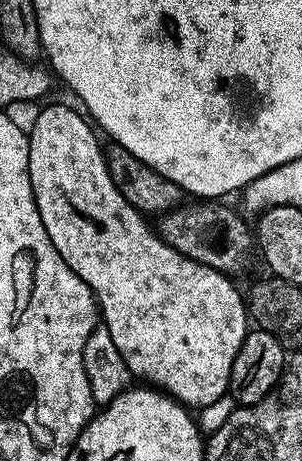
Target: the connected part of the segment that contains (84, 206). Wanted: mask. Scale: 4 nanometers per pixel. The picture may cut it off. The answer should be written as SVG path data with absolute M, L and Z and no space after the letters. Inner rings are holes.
M49 105L34 119L33 129L28 130L29 174L39 219L43 219L43 227L47 227L47 235L51 235L51 243L55 243L55 251L59 251L63 263L67 263L67 267L71 267L71 271L75 271L75 275L79 275L79 279L83 279L83 283L87 283L87 287L96 297L100 320L103 322L104 328L108 329L111 340L115 342L115 347L119 347L119 355L123 355L130 374L134 378L142 377L145 380L142 382L160 389L162 393L168 393L170 397L174 397L176 401L186 407L213 405L221 396L224 398L229 391L231 367L235 363L235 355L239 355L239 347L247 332L246 298L242 291L240 293L229 282L232 280L226 274L215 271L203 263L195 263L190 257L185 257L179 251L175 251L175 247L168 245L155 232L152 224L148 225L145 222L148 221L146 214L139 212L131 203L127 203L127 199L123 199L119 187L115 187L115 183L111 179L111 171L107 171L105 150L102 142L97 142L98 134L95 132L94 126L80 112L78 113L73 109L68 109L65 105Z

